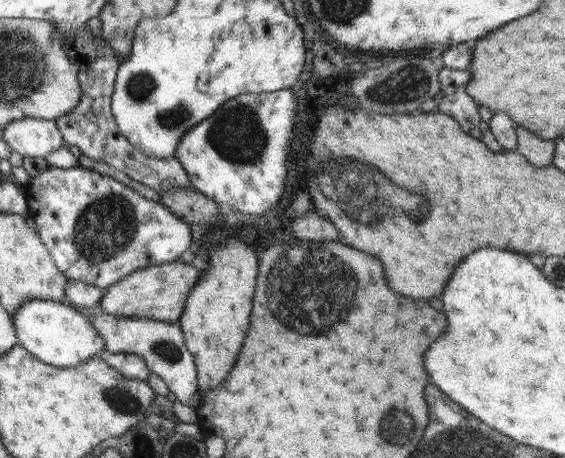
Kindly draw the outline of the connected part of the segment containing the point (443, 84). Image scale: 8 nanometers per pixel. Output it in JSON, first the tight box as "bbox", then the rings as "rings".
{"bbox":[420,68,481,131],"rings":[[[444,68],[439,72],[440,91],[423,104],[420,111],[452,116],[464,131],[478,127],[481,120],[479,105],[467,92],[470,79],[469,70]]]}

